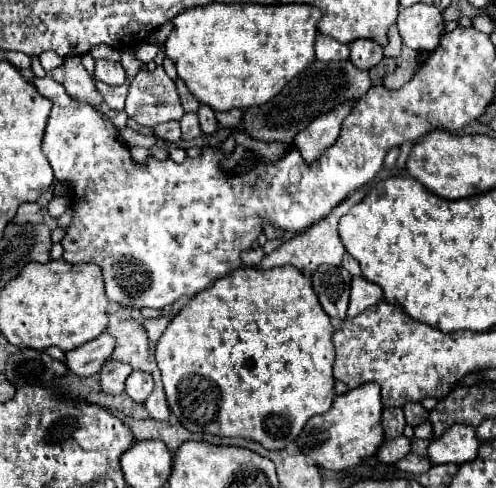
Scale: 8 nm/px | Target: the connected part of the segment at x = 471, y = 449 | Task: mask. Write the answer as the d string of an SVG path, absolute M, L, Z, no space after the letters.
M452 425L438 439L432 439L428 445L428 459L434 465L456 463L462 465L476 457L480 441L468 425Z

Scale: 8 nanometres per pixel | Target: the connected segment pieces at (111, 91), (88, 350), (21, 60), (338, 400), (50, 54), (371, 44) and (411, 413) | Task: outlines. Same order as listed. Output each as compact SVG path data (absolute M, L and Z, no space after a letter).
M96 81L96 89L100 91L100 95L104 97L104 101L108 103L110 109L114 109L114 111L124 109L124 99L126 99L126 93L128 93L128 81L124 85L118 85L118 87L110 87L110 85Z
M102 333L100 339L92 339L66 353L68 369L78 377L88 377L100 371L102 363L114 351L114 339L108 333Z
M6 53L6 59L14 65L14 67L18 67L18 69L22 69L22 71L26 71L26 69L30 69L30 63L32 63L32 59L28 57L28 55L24 55L24 53Z
M376 383L360 385L344 395L336 395L332 409L326 415L312 417L302 433L298 435L296 443L300 451L310 457L318 467L328 471L346 471L358 465L364 457L370 457L378 451L382 443L382 401L380 401L380 387Z
M44 51L44 53L40 53L40 63L42 63L42 67L46 69L46 73L50 73L54 67L58 67L60 63L62 63L64 59L60 57L60 55L56 55L54 51Z
M356 39L350 43L350 61L360 69L370 69L378 65L384 57L384 49L372 39Z
M420 403L404 405L404 415L406 415L406 423L412 427L416 427L428 419L428 411Z

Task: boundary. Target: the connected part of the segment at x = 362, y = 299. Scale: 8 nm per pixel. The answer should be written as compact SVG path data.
M354 277L352 287L350 287L348 317L356 317L356 315L364 313L368 307L372 307L380 301L382 301L382 291L378 285L366 281L364 277Z

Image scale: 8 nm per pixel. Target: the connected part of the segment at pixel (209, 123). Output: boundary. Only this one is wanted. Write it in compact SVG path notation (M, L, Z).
M200 105L198 109L198 119L200 119L200 129L202 133L214 133L218 129L218 121L214 111L208 105Z

